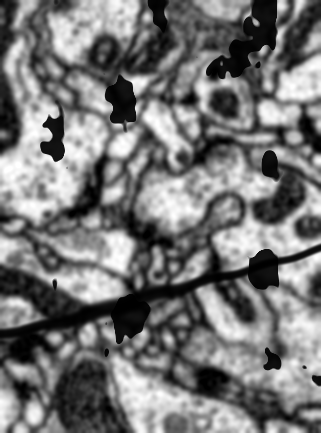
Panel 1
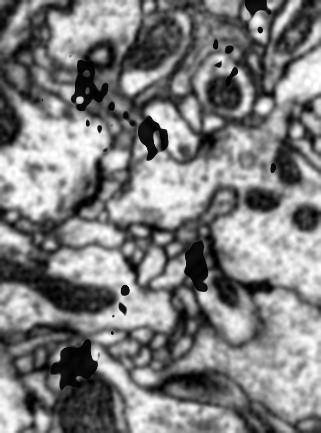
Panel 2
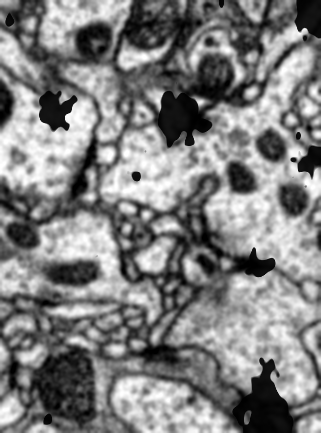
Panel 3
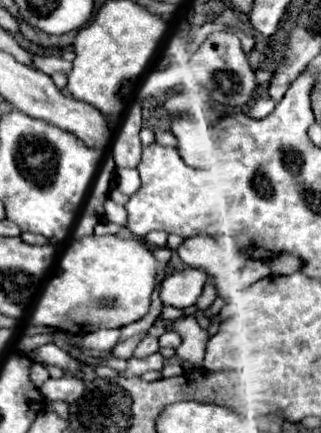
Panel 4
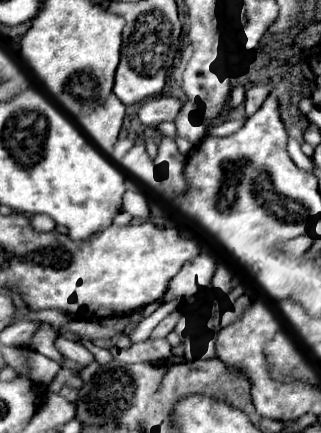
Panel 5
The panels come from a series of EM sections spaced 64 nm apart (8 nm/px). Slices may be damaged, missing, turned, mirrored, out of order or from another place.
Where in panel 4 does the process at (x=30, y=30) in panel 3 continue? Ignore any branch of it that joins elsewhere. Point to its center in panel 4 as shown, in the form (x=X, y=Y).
(x=48, y=65)

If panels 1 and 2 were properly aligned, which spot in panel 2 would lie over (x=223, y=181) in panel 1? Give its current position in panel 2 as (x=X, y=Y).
(x=221, y=170)

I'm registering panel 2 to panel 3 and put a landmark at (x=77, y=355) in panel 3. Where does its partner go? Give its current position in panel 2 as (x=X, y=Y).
(x=96, y=380)

